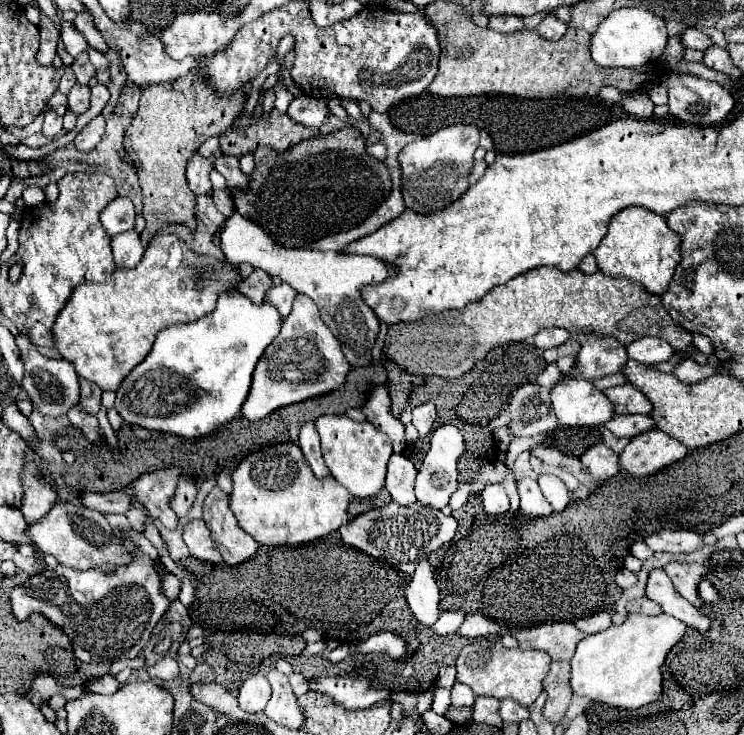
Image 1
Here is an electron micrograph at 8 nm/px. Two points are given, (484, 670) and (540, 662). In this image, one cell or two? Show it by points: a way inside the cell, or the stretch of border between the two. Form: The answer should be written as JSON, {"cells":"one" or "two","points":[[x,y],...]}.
{"cells":"one","points":[[512,665]]}

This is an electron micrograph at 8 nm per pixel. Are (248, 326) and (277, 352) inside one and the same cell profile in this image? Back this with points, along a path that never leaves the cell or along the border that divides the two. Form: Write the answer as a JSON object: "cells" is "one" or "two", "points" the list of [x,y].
{"cells":"two","points":[[247,398],[250,394],[251,380],[253,379],[258,361],[262,358],[264,351],[270,346],[270,343],[278,337],[283,320]]}

